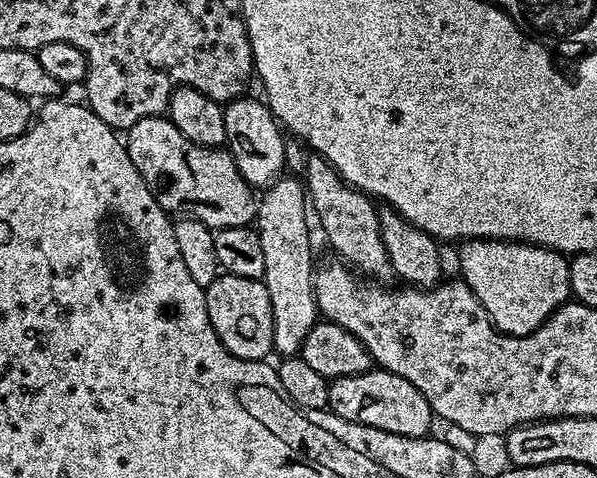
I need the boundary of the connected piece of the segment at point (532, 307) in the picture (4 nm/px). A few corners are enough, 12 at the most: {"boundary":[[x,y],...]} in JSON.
{"boundary":[[466,240],[460,272],[497,332],[528,336],[572,296],[569,257]]}

